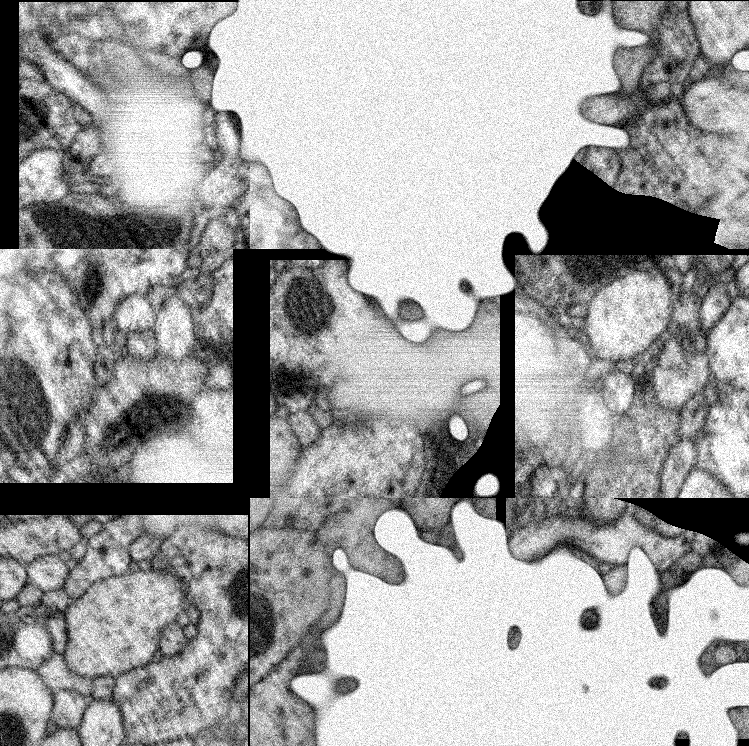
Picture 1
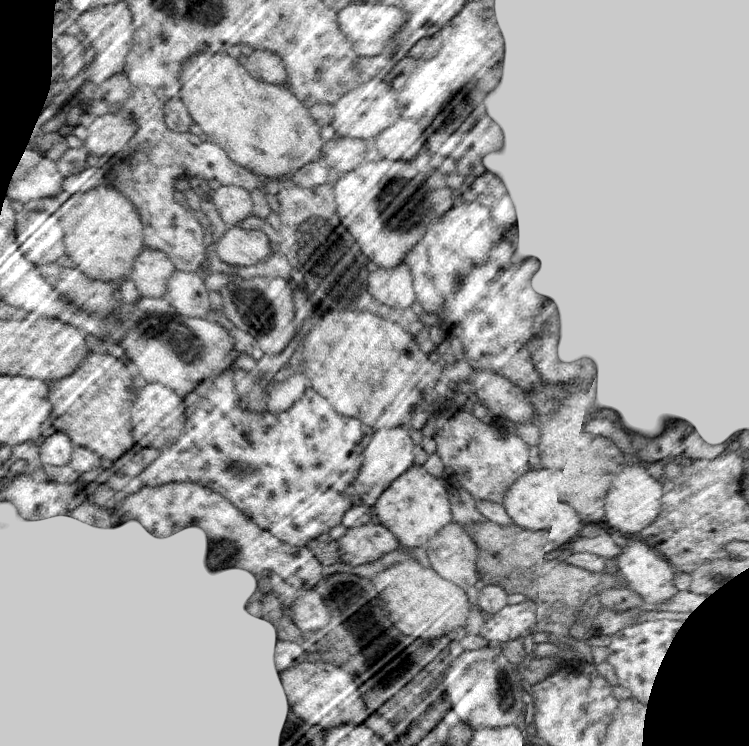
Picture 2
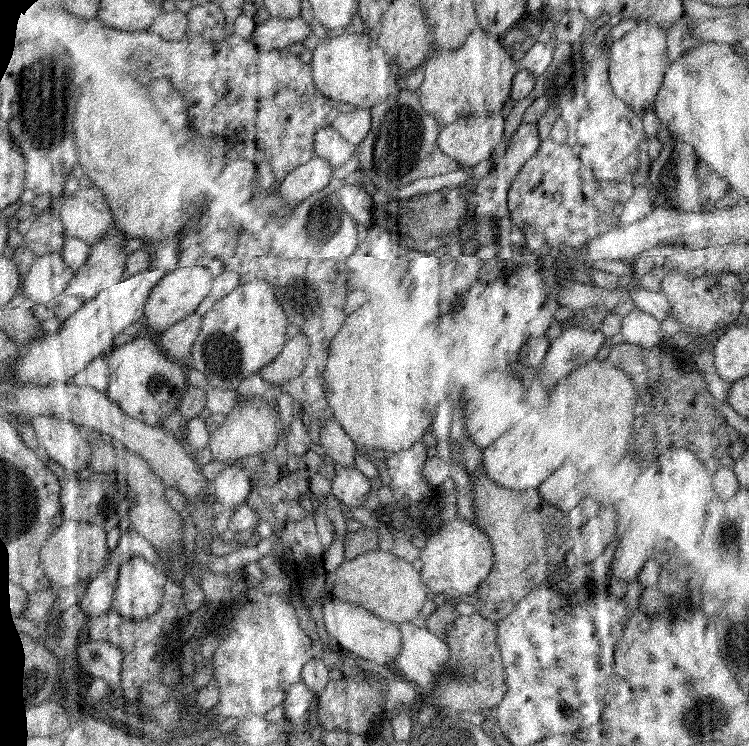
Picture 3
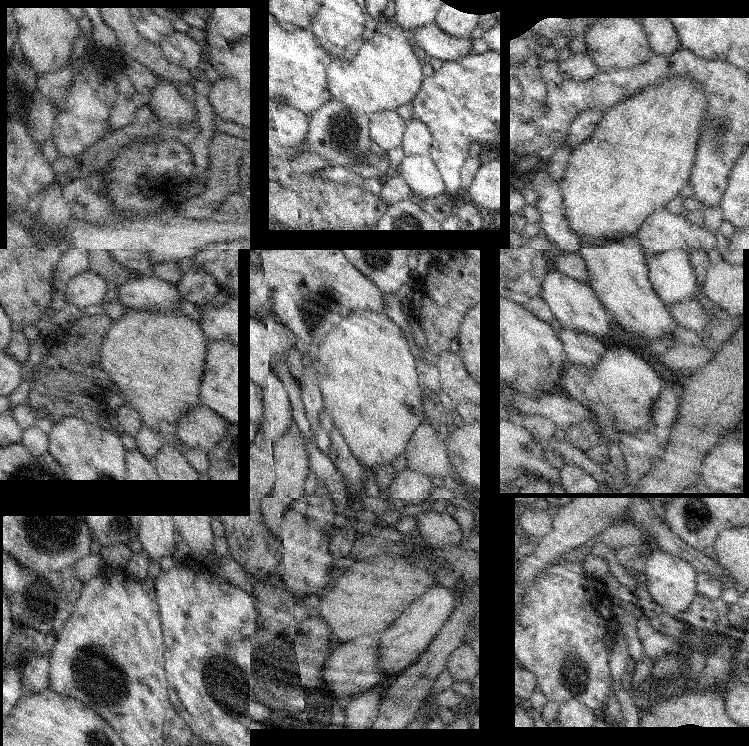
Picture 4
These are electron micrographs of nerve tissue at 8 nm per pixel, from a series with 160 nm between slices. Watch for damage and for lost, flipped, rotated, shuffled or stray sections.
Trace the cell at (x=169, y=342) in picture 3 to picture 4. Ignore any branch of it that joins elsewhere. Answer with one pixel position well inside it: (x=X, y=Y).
(x=576, y=348)

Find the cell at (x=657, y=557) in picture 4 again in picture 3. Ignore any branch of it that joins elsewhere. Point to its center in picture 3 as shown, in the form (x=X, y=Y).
(x=141, y=587)

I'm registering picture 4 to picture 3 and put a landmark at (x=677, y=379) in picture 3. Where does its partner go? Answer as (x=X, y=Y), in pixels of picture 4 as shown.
(x=54, y=357)

